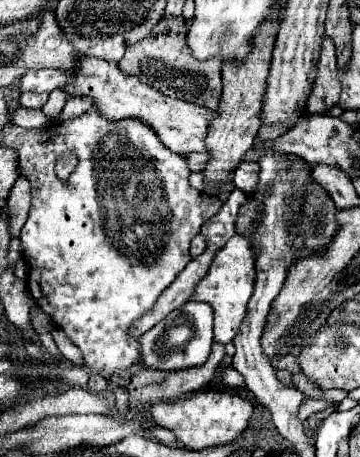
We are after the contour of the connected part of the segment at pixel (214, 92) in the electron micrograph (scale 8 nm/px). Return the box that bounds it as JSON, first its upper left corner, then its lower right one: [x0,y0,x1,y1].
[118,16,222,110]

